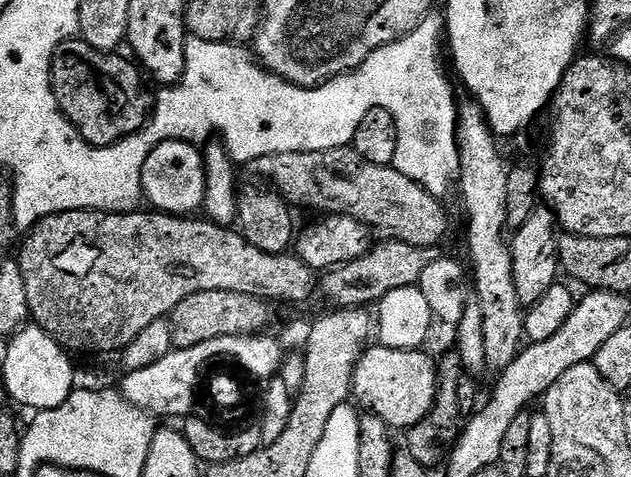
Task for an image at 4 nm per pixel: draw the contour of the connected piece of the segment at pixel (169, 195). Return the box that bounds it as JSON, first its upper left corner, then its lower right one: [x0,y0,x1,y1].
[142,140,204,216]

